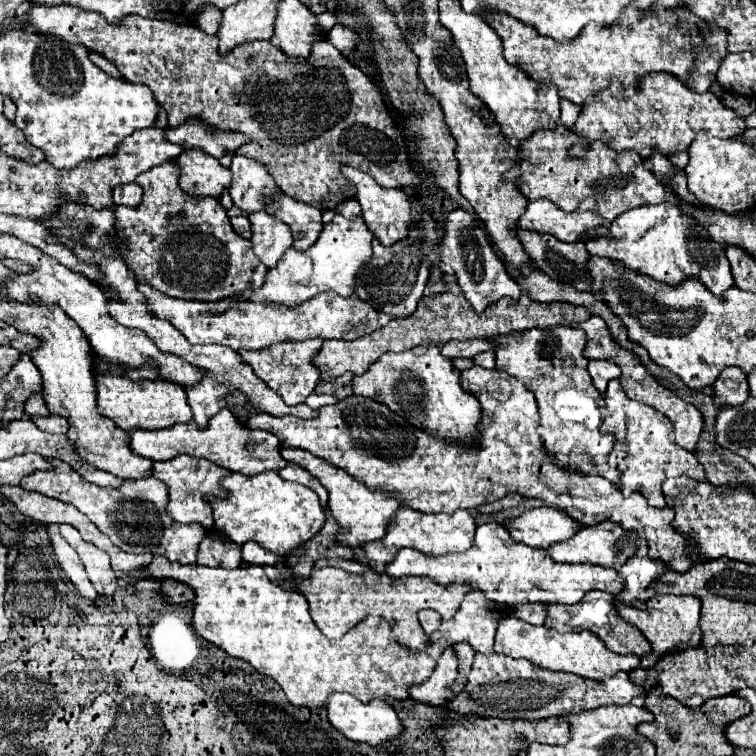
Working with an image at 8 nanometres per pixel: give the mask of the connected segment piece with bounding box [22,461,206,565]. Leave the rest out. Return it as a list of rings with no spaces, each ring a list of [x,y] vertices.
[[[52,461],[52,465],[54,467],[50,471],[34,471],[32,475],[28,475],[22,481],[22,487],[74,505],[92,523],[96,523],[98,529],[106,533],[114,545],[118,545],[126,553],[164,555],[170,561],[178,561],[182,565],[196,563],[198,545],[202,543],[206,529],[198,523],[190,523],[190,525],[176,523],[170,515],[166,515],[166,485],[160,479],[156,477],[146,477],[136,481],[130,479],[124,483],[124,487],[106,489],[84,481],[64,461]]]

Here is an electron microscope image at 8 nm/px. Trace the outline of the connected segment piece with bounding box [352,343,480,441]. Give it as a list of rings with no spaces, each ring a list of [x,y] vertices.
[[[426,343],[402,353],[384,353],[364,375],[352,379],[354,395],[386,403],[414,427],[424,427],[436,437],[470,439],[480,421],[480,403],[460,387],[460,371],[440,353],[438,343]]]

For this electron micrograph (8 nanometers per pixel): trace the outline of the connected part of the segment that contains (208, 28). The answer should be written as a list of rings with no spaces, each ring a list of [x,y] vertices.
[[[204,7],[204,11],[200,11],[200,15],[196,15],[196,27],[208,35],[214,35],[220,27],[220,9]]]

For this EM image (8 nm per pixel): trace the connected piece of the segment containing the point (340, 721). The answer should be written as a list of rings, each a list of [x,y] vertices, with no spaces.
[[[332,693],[328,697],[326,711],[328,711],[328,721],[332,723],[332,727],[338,729],[340,733],[344,733],[352,741],[378,745],[378,743],[384,743],[384,741],[396,737],[402,731],[396,711],[382,699],[372,699],[368,703],[362,703],[348,693]]]

